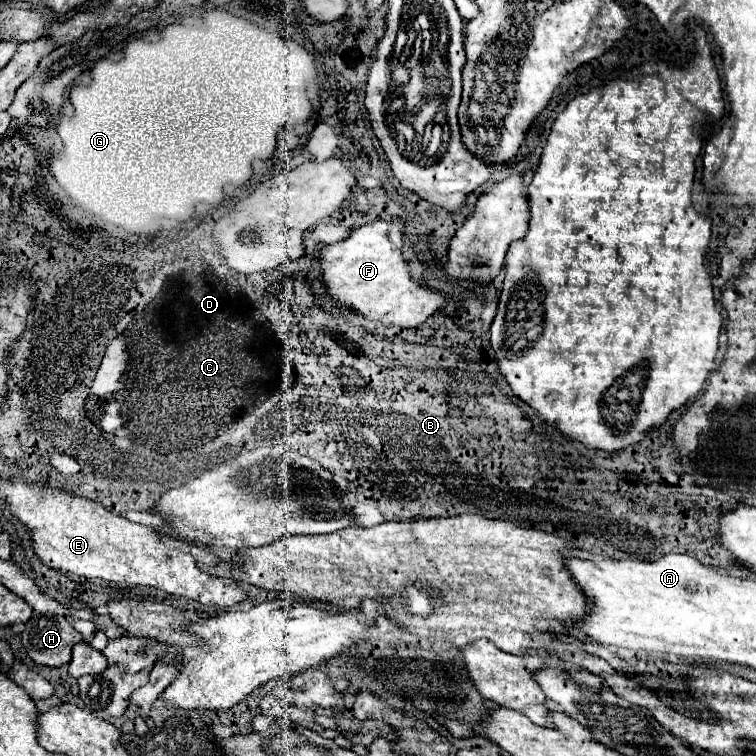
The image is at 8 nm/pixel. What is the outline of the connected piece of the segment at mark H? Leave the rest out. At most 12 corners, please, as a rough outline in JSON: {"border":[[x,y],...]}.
{"border":[[64,616],[26,622],[22,644],[28,656],[50,668],[70,662],[82,642]]}

